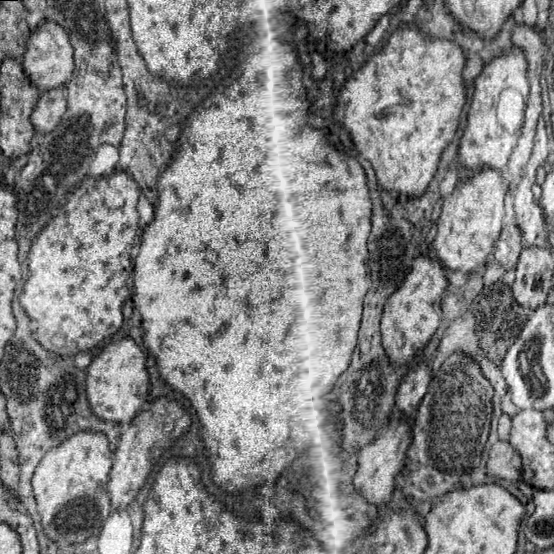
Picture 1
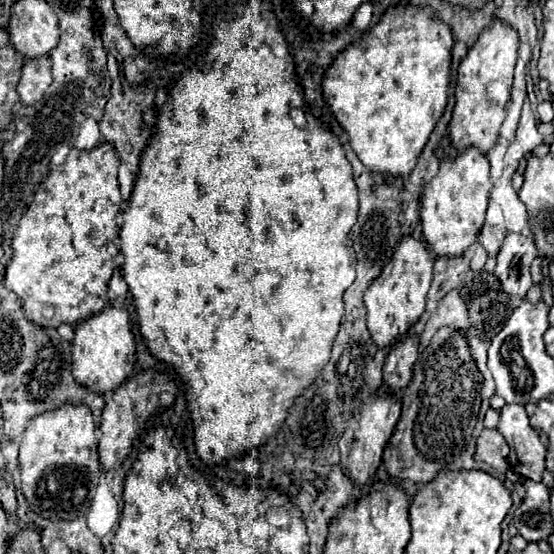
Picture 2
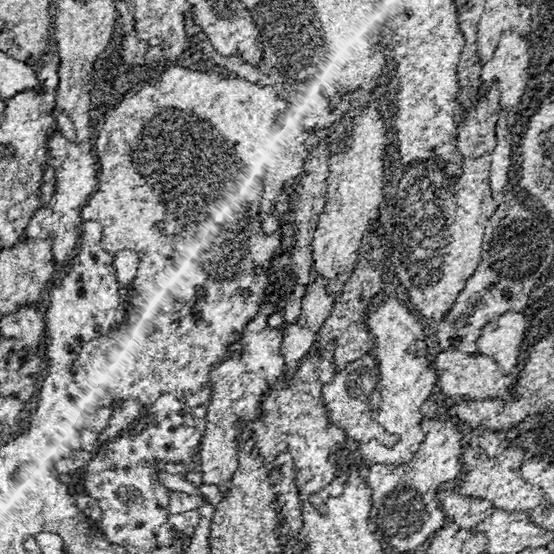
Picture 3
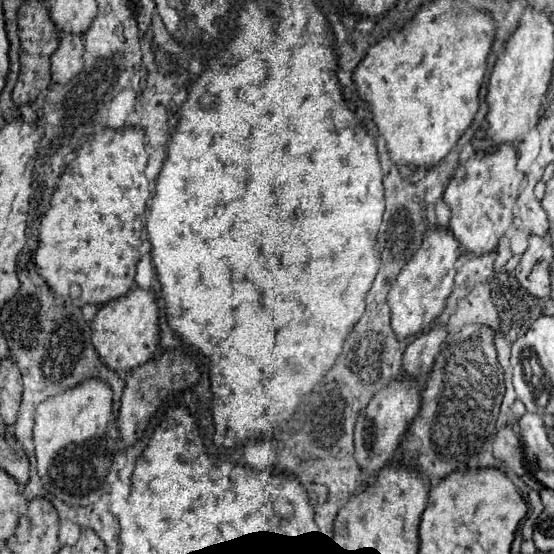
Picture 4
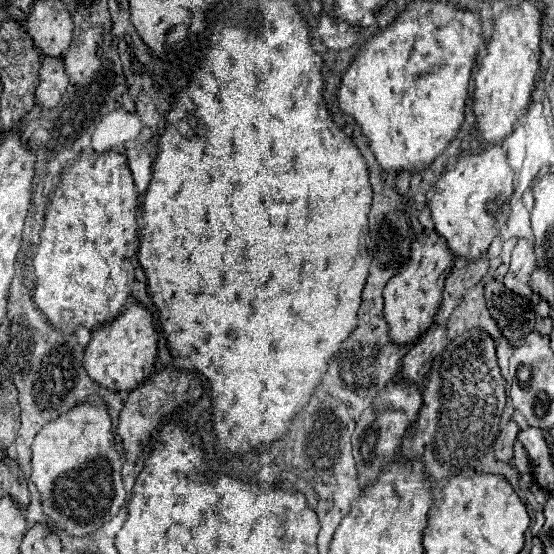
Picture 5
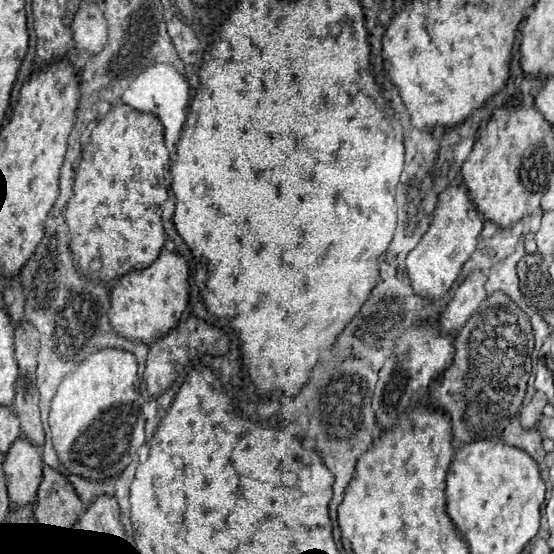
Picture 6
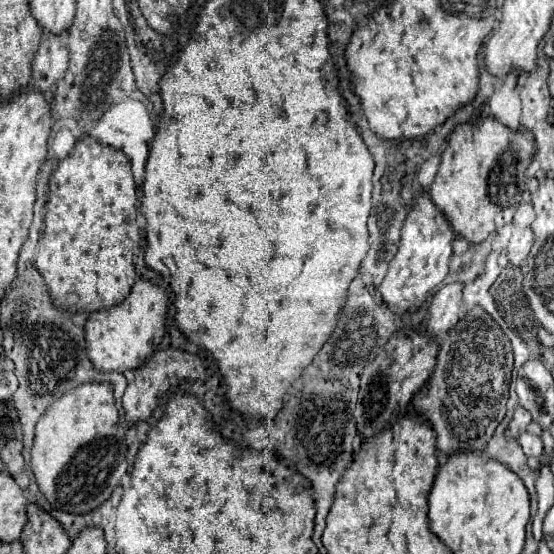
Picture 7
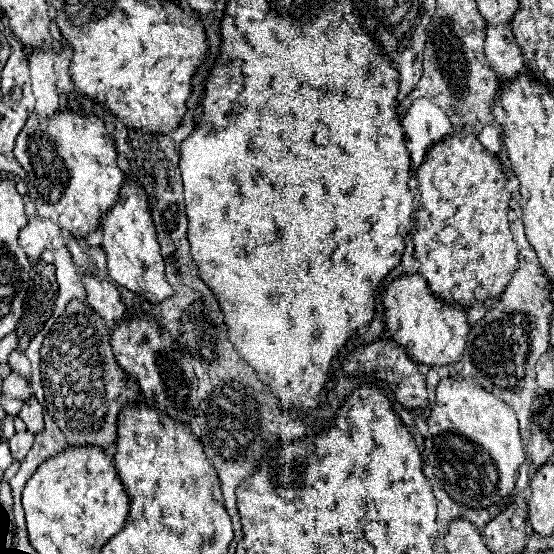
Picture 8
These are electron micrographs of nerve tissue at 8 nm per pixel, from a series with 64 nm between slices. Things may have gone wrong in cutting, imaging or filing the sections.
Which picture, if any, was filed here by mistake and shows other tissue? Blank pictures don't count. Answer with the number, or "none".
3

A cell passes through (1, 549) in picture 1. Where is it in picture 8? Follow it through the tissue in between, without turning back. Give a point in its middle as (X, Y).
(548, 504)

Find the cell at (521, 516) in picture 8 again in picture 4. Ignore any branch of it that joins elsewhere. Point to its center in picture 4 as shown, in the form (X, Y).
(38, 538)

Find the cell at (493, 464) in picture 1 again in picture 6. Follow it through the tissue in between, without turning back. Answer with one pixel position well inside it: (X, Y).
(533, 411)

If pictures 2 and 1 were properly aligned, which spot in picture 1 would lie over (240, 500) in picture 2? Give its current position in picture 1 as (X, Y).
(256, 522)

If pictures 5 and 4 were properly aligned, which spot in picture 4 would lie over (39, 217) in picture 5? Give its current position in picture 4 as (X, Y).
(51, 185)

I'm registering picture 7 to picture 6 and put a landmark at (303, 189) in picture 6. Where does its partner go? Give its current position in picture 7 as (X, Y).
(273, 219)

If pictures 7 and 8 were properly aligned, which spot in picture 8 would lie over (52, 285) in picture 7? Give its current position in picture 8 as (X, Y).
(501, 285)

